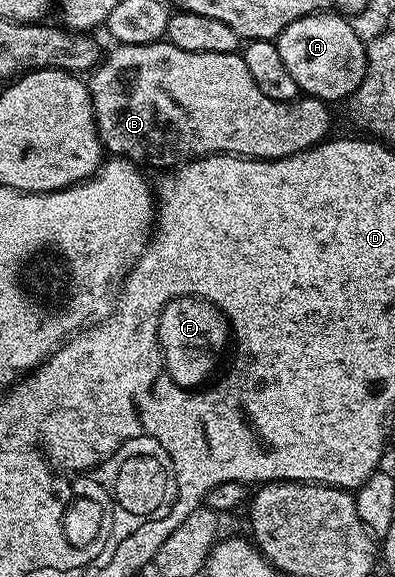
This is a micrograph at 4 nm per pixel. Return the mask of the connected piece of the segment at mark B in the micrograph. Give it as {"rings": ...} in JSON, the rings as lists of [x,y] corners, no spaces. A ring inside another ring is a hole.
{"rings":[[[163,39],[147,45],[119,45],[113,46],[110,54],[103,56],[94,66],[88,77],[88,88],[92,107],[94,108],[94,122],[98,128],[98,137],[102,140],[102,148],[107,154],[124,157],[133,161],[139,167],[155,165],[158,171],[169,171],[185,162],[197,161],[200,157],[213,157],[215,155],[237,155],[249,157],[260,161],[275,161],[281,157],[287,157],[293,153],[299,153],[302,149],[310,149],[313,145],[327,140],[330,133],[330,109],[327,102],[318,97],[299,95],[293,101],[273,101],[256,87],[252,75],[248,72],[248,63],[244,63],[241,52],[237,53],[197,53],[196,51],[180,51],[180,47],[170,44]]]}

